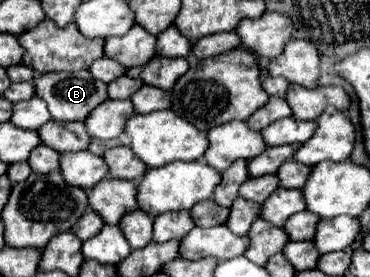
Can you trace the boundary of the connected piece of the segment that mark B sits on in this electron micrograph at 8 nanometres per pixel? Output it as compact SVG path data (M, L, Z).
M89 70L79 72L47 72L33 80L37 86L37 96L43 98L49 106L49 112L53 114L53 120L67 122L67 120L85 120L95 106L109 100L107 96L107 84L101 80L95 80Z

